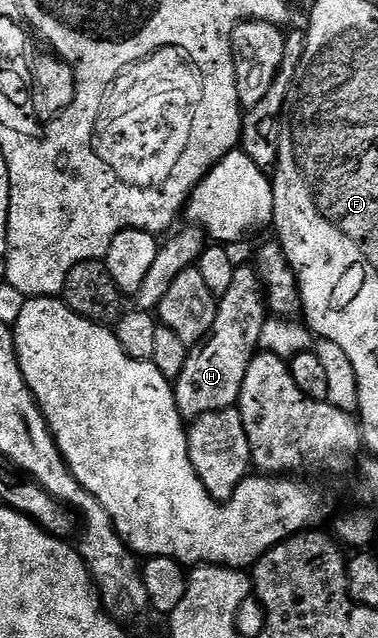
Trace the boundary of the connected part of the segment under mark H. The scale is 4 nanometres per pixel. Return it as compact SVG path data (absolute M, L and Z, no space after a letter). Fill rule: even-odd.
M239 265L228 292L218 298L216 320L210 333L189 351L183 371L173 383L174 399L183 419L193 420L208 412L237 407L248 364L259 353L261 329L268 317L266 296L257 269Z

